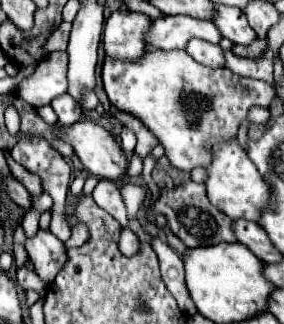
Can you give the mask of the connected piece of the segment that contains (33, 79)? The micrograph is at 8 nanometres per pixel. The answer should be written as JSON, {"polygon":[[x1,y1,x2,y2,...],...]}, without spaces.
{"polygon":[[57,50,51,52,43,62,39,62,37,70,21,80,17,86,17,98,27,104,39,108,51,104,53,98,67,92,67,52]]}

